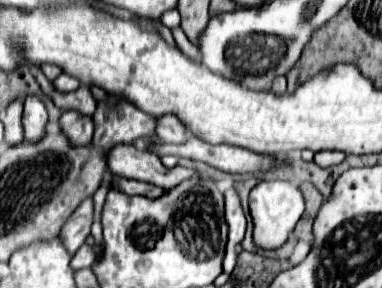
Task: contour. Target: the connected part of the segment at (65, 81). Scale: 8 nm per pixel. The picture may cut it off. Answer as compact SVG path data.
M63 72L53 84L55 84L55 88L61 90L61 92L73 92L73 90L77 90L77 88L81 86L81 82L79 82L75 76L69 76L69 74L65 74L65 72Z

